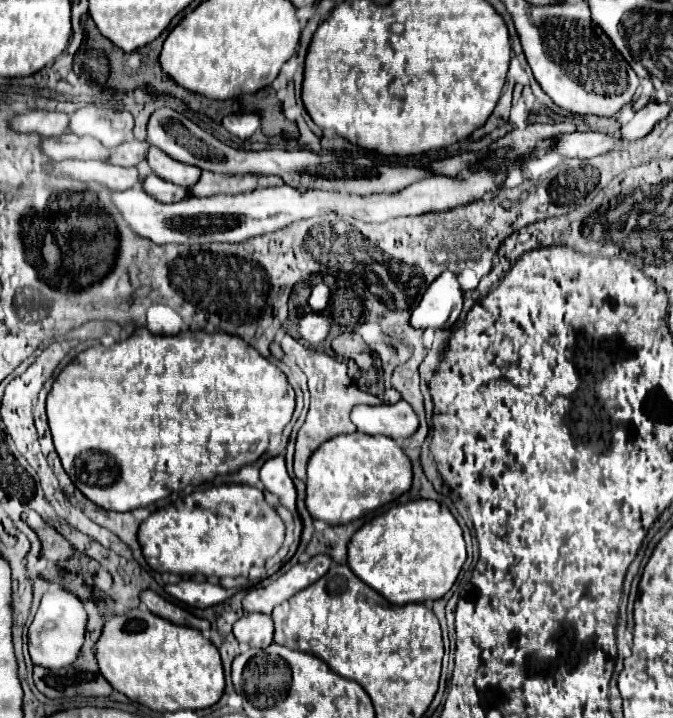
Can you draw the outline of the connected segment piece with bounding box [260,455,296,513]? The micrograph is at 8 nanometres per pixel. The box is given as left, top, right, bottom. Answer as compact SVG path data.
M282 455L270 457L262 469L260 469L260 481L264 483L264 487L276 495L280 495L282 503L296 513L296 487L286 471L286 463Z

